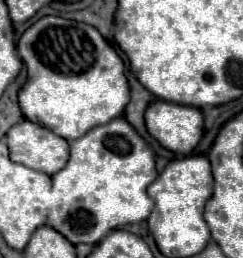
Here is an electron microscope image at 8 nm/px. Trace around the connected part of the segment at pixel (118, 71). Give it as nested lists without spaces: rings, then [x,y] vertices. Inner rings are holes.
[[[44,16],[20,36],[18,54],[28,74],[18,92],[18,104],[34,124],[42,124],[64,140],[76,140],[90,128],[124,114],[130,101],[124,62],[94,26],[60,16]]]

